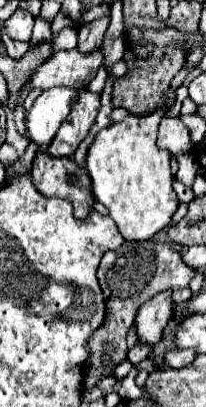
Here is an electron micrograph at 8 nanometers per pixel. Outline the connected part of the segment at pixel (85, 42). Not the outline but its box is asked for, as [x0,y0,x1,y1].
[78,17,110,55]

